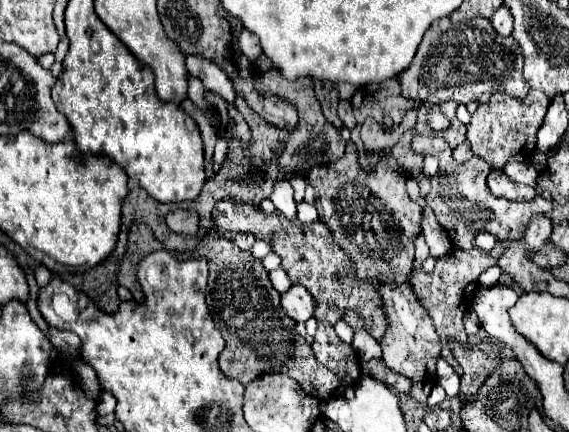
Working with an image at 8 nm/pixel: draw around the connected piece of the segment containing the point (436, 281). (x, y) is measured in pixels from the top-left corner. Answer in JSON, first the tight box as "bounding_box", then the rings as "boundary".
{"bounding_box":[408,241,508,375],"boundary":[[[498,241],[494,251],[492,253],[484,253],[482,249],[472,249],[472,253],[464,253],[462,249],[452,249],[448,251],[446,255],[442,255],[440,259],[436,259],[436,267],[432,273],[424,273],[424,271],[412,271],[412,275],[408,277],[408,283],[410,287],[414,289],[420,305],[428,311],[430,319],[434,321],[434,327],[436,327],[436,333],[438,337],[442,339],[442,351],[440,355],[454,367],[454,371],[458,375],[462,375],[462,367],[458,365],[458,361],[454,359],[452,351],[446,347],[446,341],[448,337],[454,337],[458,341],[466,341],[468,335],[464,331],[464,325],[462,325],[462,317],[470,311],[470,305],[472,305],[472,297],[478,289],[478,277],[482,271],[486,271],[488,267],[496,265],[498,261],[498,255],[506,249],[508,245],[504,245],[504,241]]]}

